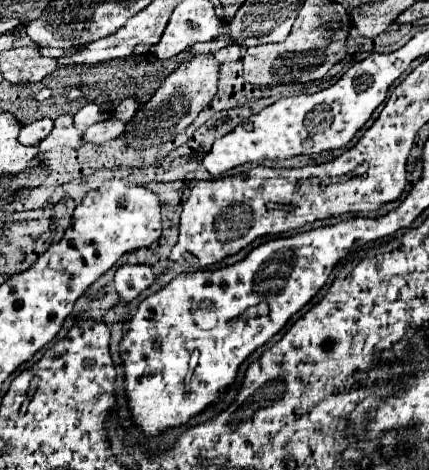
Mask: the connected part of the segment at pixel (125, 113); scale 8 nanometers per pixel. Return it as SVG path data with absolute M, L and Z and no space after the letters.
M126 99L126 101L122 101L122 105L120 105L120 119L122 119L122 121L130 121L132 115L134 115L134 111L136 111L138 107L140 107L140 105L136 105L136 99Z

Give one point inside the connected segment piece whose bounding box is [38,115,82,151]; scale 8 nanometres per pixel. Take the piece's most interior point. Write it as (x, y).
(63, 133)

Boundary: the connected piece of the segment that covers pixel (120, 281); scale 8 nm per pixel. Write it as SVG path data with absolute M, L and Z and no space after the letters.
M122 265L114 276L114 283L117 292L125 304L138 297L146 287L152 285L156 275L154 275L154 265Z

